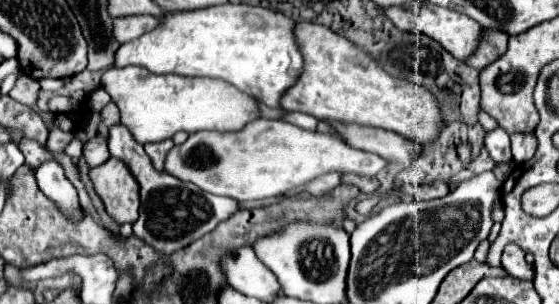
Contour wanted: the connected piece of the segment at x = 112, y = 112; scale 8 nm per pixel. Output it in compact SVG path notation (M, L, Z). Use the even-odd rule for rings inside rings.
M109 102L103 110L101 110L101 122L99 122L99 134L103 134L107 138L109 134L109 126L113 126L115 122L119 122L119 110L113 102Z

